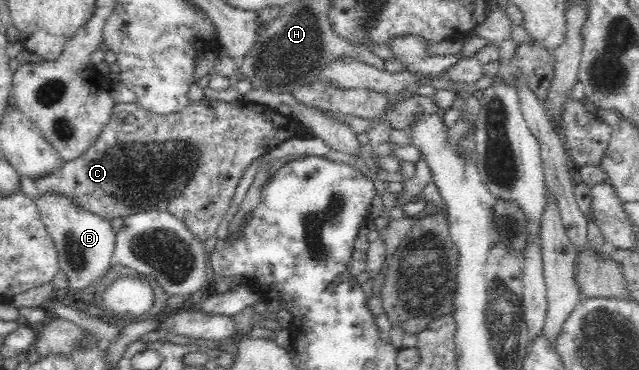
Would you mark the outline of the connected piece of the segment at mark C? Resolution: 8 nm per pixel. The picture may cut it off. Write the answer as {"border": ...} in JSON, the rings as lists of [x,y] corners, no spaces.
{"border":[[[208,96],[200,98],[198,102],[189,101],[185,108],[177,114],[168,115],[156,115],[148,113],[142,109],[140,105],[134,102],[124,102],[124,104],[113,104],[112,114],[110,114],[110,120],[108,124],[102,128],[100,136],[96,137],[96,140],[92,142],[87,149],[80,154],[79,157],[72,160],[64,161],[60,163],[54,170],[51,170],[48,174],[36,175],[30,177],[26,175],[20,175],[20,191],[30,197],[32,200],[42,196],[42,194],[50,194],[50,192],[56,192],[57,194],[66,194],[71,196],[73,200],[76,200],[80,206],[84,207],[84,210],[88,210],[101,216],[102,218],[125,218],[126,216],[132,216],[132,214],[138,214],[140,210],[159,210],[160,212],[169,212],[172,216],[181,220],[191,231],[196,235],[196,238],[201,241],[205,241],[207,238],[215,234],[222,234],[224,224],[229,218],[228,205],[230,204],[235,189],[238,186],[240,176],[243,170],[261,154],[266,154],[272,148],[281,144],[285,140],[294,136],[300,136],[300,128],[302,125],[298,121],[294,121],[292,116],[282,116],[274,108],[270,108],[267,105],[259,103],[250,103],[243,101],[242,98],[234,100],[232,102],[225,102],[224,100],[218,100],[218,98],[209,98]]]}

